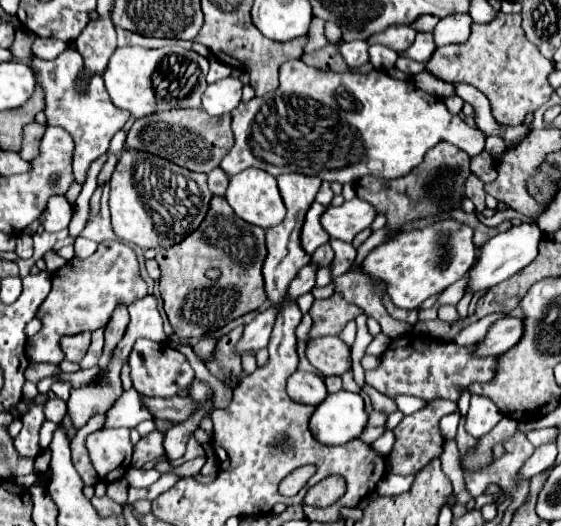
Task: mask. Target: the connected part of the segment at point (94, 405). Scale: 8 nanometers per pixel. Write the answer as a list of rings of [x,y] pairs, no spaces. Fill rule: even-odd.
[[[102,376],[86,386],[72,388],[68,400],[68,412],[76,428],[82,428],[86,420],[94,414],[104,414],[116,398],[122,394],[122,380],[120,376]]]

